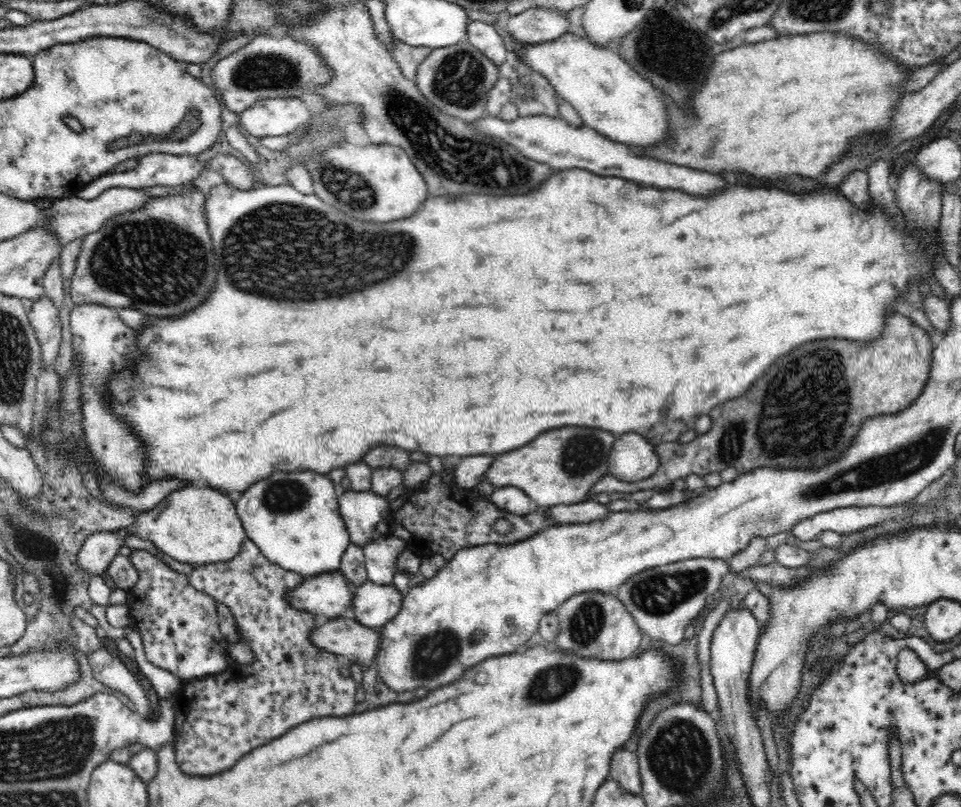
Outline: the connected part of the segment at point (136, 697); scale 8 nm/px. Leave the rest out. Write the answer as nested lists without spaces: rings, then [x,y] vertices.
[[[100,646],[92,651],[92,654],[86,656],[86,661],[88,661],[88,665],[90,665],[90,670],[92,670],[94,679],[98,680],[102,686],[113,689],[114,692],[120,691],[122,694],[125,694],[135,704],[136,713],[139,713],[146,719],[152,719],[152,717],[149,717],[150,703],[148,702],[146,693],[144,693],[144,689],[142,689],[142,686],[138,683],[138,680],[134,677],[134,674],[128,670],[128,668],[117,656],[115,657],[110,654],[110,652],[106,651],[104,647]]]

